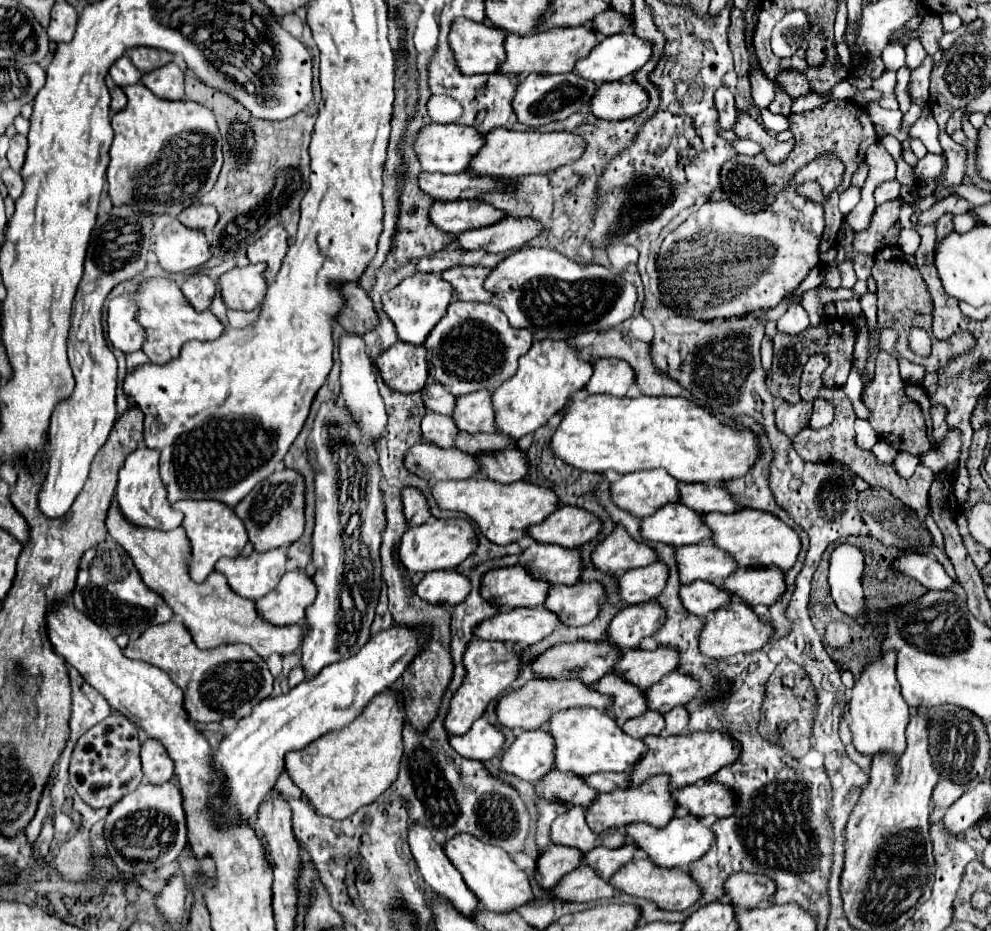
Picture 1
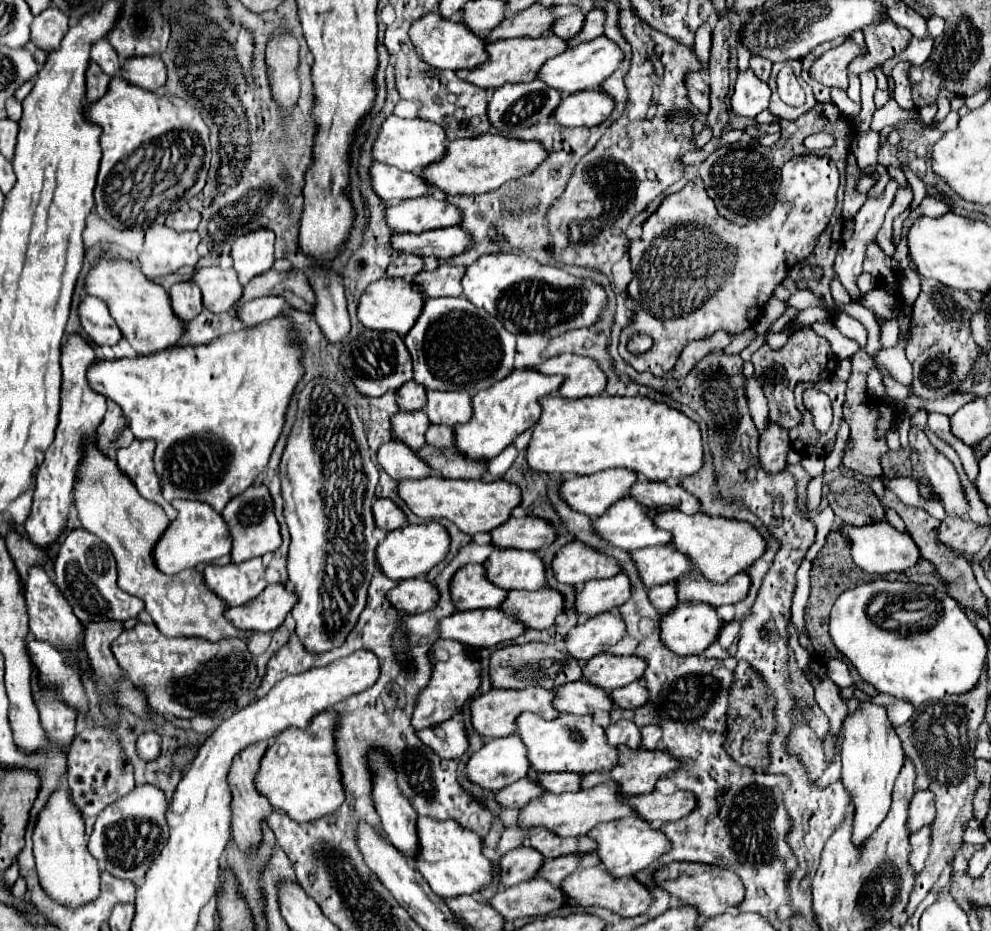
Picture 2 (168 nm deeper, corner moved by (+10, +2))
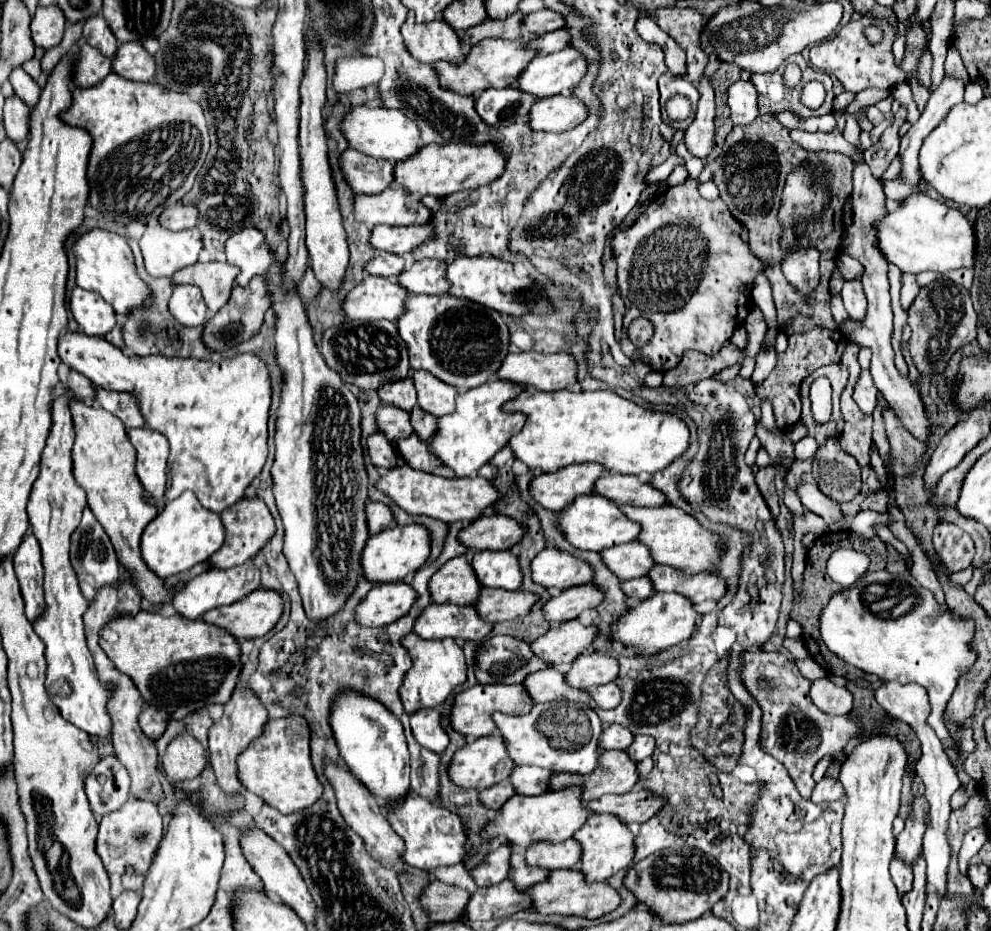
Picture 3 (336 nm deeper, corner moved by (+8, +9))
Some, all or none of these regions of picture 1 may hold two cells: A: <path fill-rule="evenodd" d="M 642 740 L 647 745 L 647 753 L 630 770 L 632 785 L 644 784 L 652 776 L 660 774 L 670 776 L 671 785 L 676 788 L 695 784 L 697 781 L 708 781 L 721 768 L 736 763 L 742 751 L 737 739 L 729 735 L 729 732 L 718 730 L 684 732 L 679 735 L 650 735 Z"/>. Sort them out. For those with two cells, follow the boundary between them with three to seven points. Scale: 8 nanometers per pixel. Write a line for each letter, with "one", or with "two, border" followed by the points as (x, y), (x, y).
A: one

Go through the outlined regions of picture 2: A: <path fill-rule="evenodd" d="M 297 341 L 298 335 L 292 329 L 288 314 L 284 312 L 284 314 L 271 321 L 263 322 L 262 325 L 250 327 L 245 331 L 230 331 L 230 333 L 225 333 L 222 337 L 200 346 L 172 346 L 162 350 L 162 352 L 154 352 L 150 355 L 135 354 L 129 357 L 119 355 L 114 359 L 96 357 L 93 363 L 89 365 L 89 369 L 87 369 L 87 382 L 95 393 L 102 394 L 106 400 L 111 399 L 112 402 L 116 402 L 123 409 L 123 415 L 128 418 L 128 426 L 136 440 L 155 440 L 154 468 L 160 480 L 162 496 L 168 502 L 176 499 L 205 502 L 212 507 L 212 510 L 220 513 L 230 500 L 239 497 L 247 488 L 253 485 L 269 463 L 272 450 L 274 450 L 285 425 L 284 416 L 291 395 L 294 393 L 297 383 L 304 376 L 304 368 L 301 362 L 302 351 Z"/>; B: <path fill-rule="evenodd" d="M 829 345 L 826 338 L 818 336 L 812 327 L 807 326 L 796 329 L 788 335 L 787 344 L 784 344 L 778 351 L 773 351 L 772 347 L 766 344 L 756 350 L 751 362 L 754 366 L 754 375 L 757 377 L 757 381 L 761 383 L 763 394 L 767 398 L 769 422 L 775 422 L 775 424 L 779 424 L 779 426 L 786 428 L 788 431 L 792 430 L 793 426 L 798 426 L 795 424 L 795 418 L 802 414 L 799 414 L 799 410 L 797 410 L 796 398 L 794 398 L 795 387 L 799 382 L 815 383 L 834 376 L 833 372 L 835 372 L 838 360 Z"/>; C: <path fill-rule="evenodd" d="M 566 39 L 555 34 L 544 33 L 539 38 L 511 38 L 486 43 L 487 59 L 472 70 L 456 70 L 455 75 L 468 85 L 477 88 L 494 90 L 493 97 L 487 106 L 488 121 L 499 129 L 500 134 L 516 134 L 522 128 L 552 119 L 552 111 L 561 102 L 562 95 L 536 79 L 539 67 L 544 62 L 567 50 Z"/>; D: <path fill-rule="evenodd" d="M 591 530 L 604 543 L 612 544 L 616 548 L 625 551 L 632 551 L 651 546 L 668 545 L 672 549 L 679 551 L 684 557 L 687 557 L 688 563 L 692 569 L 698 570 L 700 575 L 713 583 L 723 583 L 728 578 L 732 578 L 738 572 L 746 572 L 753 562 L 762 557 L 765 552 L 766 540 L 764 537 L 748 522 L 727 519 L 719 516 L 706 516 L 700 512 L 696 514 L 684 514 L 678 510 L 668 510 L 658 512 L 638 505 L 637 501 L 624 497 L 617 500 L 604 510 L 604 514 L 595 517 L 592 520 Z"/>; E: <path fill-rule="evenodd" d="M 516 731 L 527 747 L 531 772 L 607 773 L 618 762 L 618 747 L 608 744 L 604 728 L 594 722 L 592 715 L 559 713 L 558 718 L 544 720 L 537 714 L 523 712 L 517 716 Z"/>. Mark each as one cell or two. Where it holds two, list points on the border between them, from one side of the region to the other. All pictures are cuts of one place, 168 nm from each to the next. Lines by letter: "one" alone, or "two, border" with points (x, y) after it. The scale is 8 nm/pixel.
A: one
B: one
C: two, border (536, 79), (503, 84), (494, 90)
D: two, border (658, 513), (651, 520), (670, 534), (668, 544)
E: one

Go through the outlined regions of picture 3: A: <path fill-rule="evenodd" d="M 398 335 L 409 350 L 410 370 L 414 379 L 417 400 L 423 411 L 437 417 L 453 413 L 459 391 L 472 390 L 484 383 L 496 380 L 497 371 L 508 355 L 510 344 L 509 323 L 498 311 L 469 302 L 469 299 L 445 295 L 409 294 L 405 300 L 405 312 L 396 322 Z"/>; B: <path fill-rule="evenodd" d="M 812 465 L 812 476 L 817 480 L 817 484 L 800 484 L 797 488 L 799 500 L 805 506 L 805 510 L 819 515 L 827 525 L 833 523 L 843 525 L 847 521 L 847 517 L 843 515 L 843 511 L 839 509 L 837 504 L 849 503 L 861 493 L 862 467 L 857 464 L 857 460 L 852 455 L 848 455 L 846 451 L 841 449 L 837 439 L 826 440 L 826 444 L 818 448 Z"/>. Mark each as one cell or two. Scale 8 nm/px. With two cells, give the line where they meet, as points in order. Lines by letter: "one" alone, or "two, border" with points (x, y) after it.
A: two, border (411, 371), (421, 369), (427, 371), (458, 391)
B: two, border (817, 484), (824, 494), (837, 503)

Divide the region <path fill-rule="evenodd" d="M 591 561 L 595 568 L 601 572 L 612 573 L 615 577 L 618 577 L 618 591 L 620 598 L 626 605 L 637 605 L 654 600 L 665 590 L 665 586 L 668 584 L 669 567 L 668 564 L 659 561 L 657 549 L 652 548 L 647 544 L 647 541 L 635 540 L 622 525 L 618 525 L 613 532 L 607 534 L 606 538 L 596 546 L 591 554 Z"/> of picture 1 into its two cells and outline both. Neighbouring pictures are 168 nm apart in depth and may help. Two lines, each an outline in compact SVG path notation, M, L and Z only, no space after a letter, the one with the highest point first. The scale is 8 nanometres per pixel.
M618 525L613 532L606 535L591 554L591 561L595 568L601 572L612 573L615 577L621 577L624 572L631 571L632 568L649 566L659 561L657 549L652 548L647 541L637 541L627 529Z
M661 561L649 566L632 568L618 577L620 598L626 605L654 600L665 590L669 574L668 564Z

